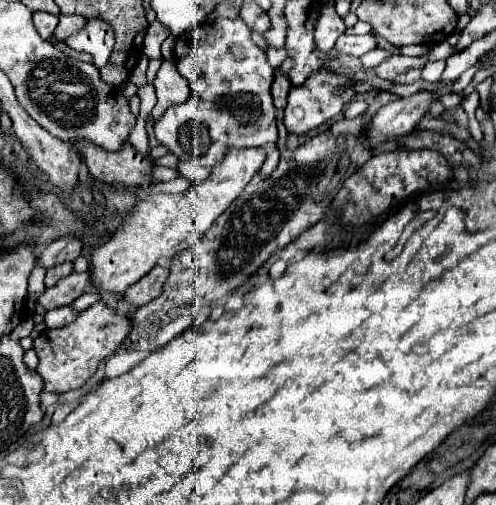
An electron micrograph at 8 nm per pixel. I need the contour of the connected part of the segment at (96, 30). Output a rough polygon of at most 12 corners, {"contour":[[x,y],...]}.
{"contour":[[92,18],[66,44],[108,62],[114,46],[110,22]]}

